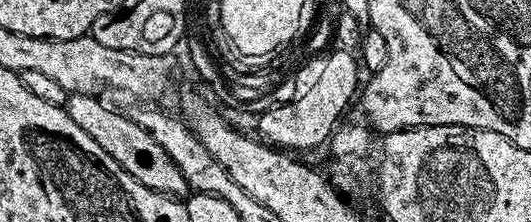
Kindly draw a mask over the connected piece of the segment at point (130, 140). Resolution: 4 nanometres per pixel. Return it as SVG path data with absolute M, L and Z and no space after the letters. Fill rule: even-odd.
M90 93L70 94L65 106L69 119L73 119L73 123L77 123L77 127L81 127L81 131L85 131L85 135L89 135L89 139L101 147L101 151L113 155L113 159L117 159L117 163L121 163L121 167L133 175L133 179L158 193L166 193L176 199L186 198L189 190L185 179L181 171L177 171L177 163L165 155L165 147L161 147L161 143L157 143L157 139L153 139L145 127L133 123L126 112L118 113L117 110L102 105L99 99Z

